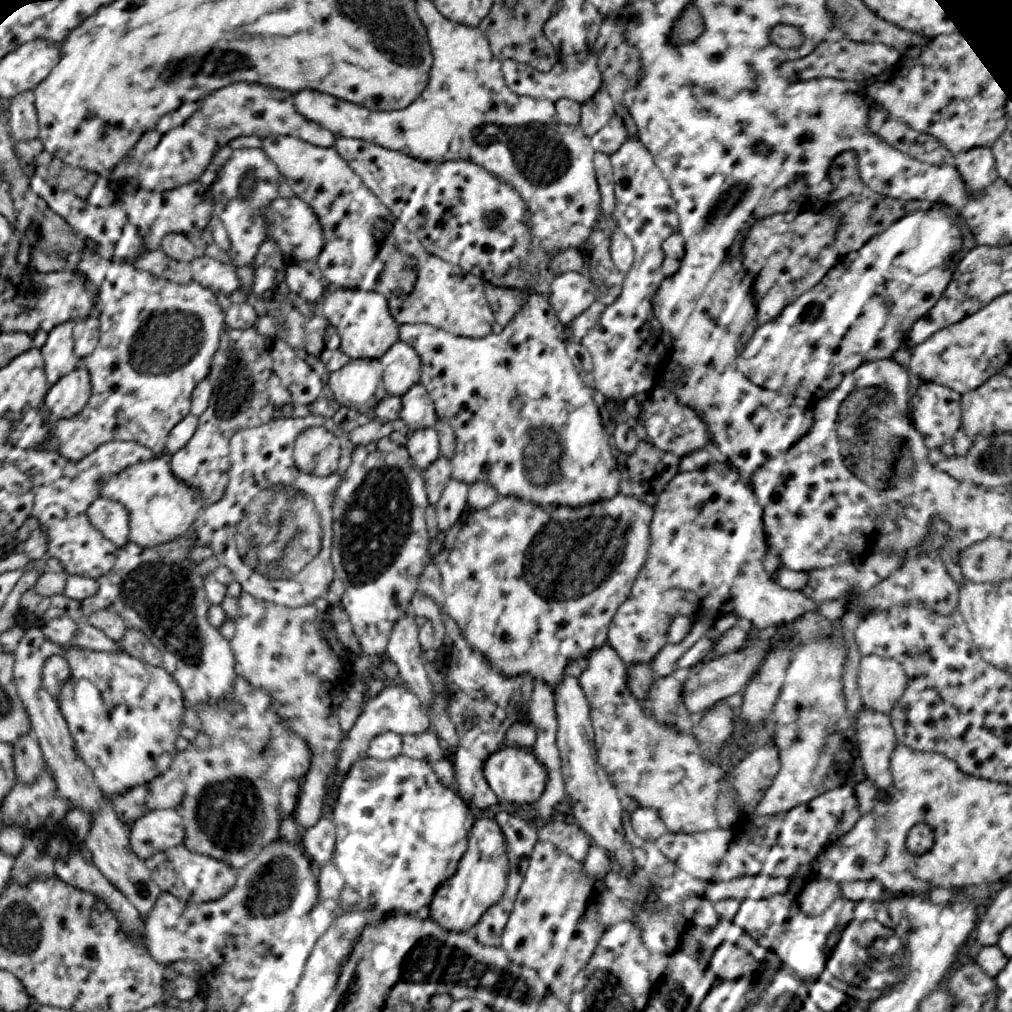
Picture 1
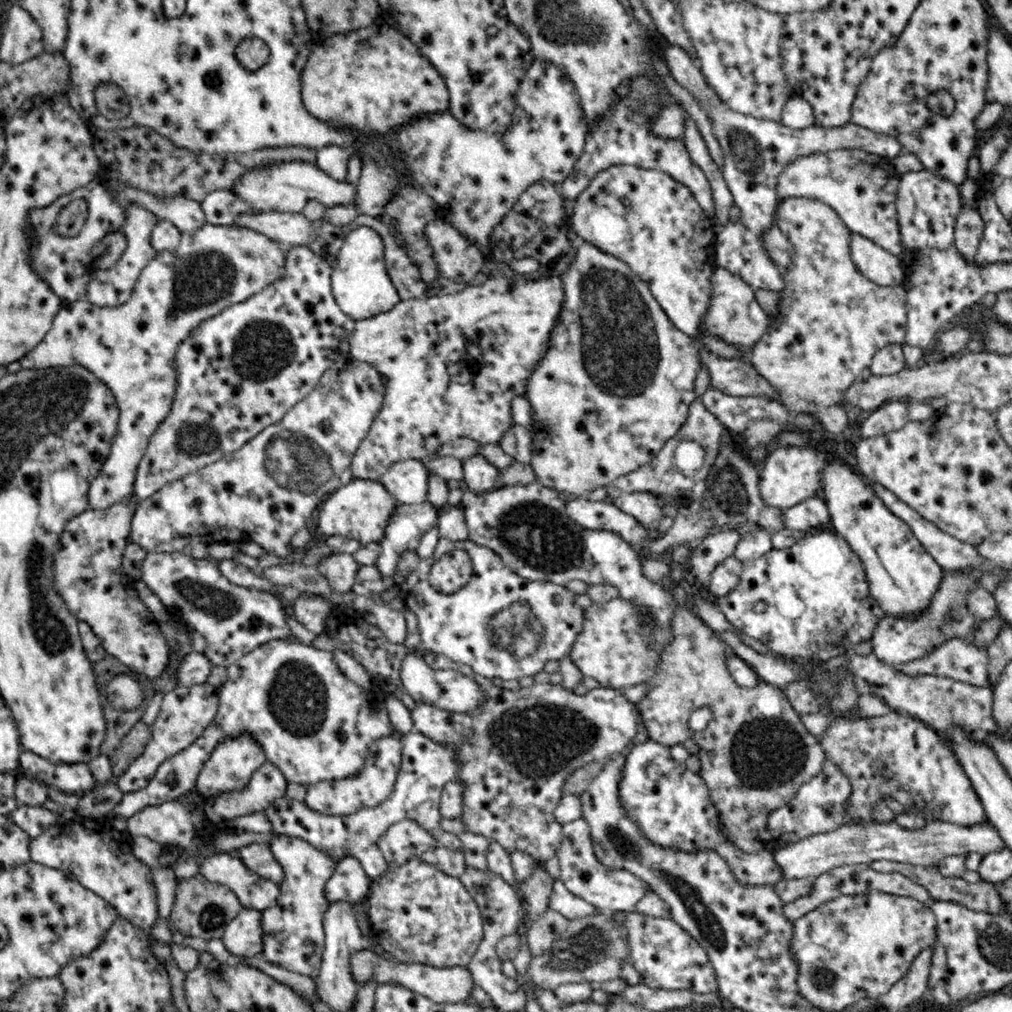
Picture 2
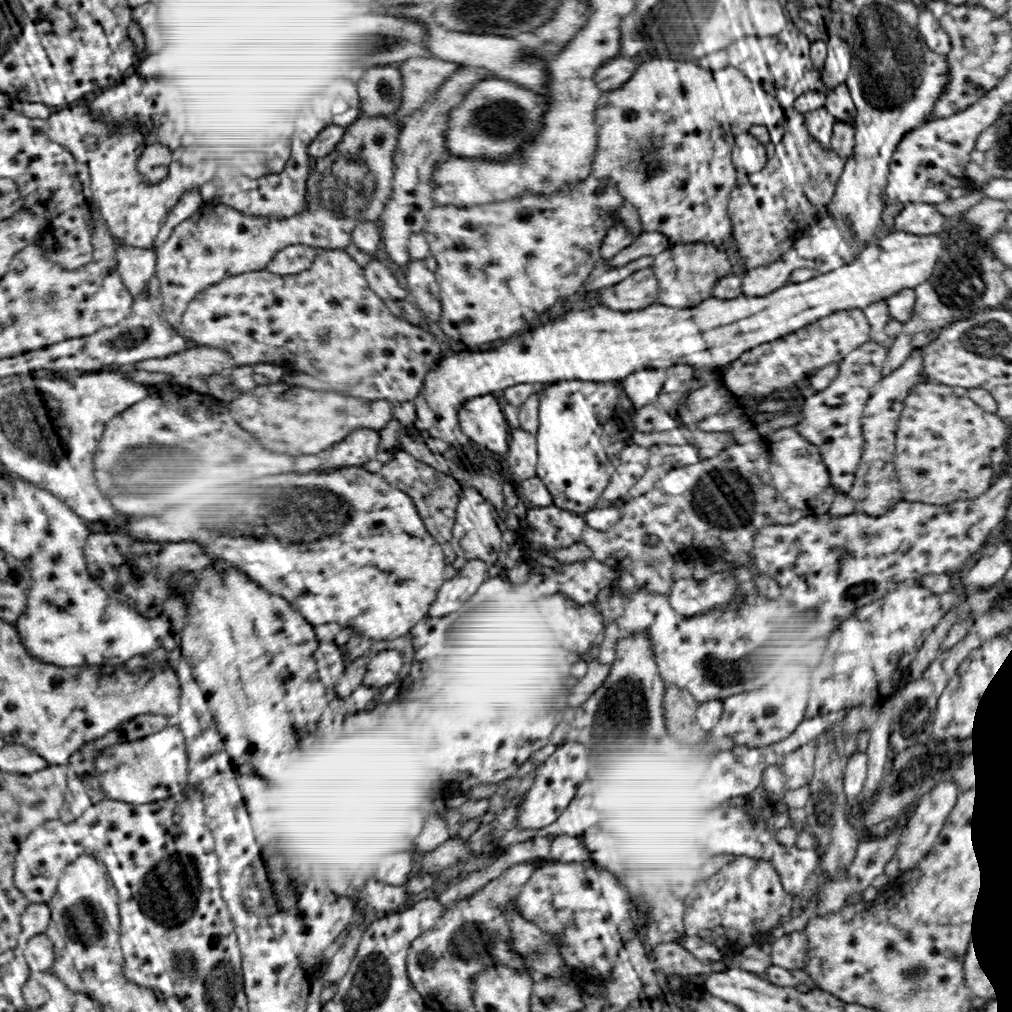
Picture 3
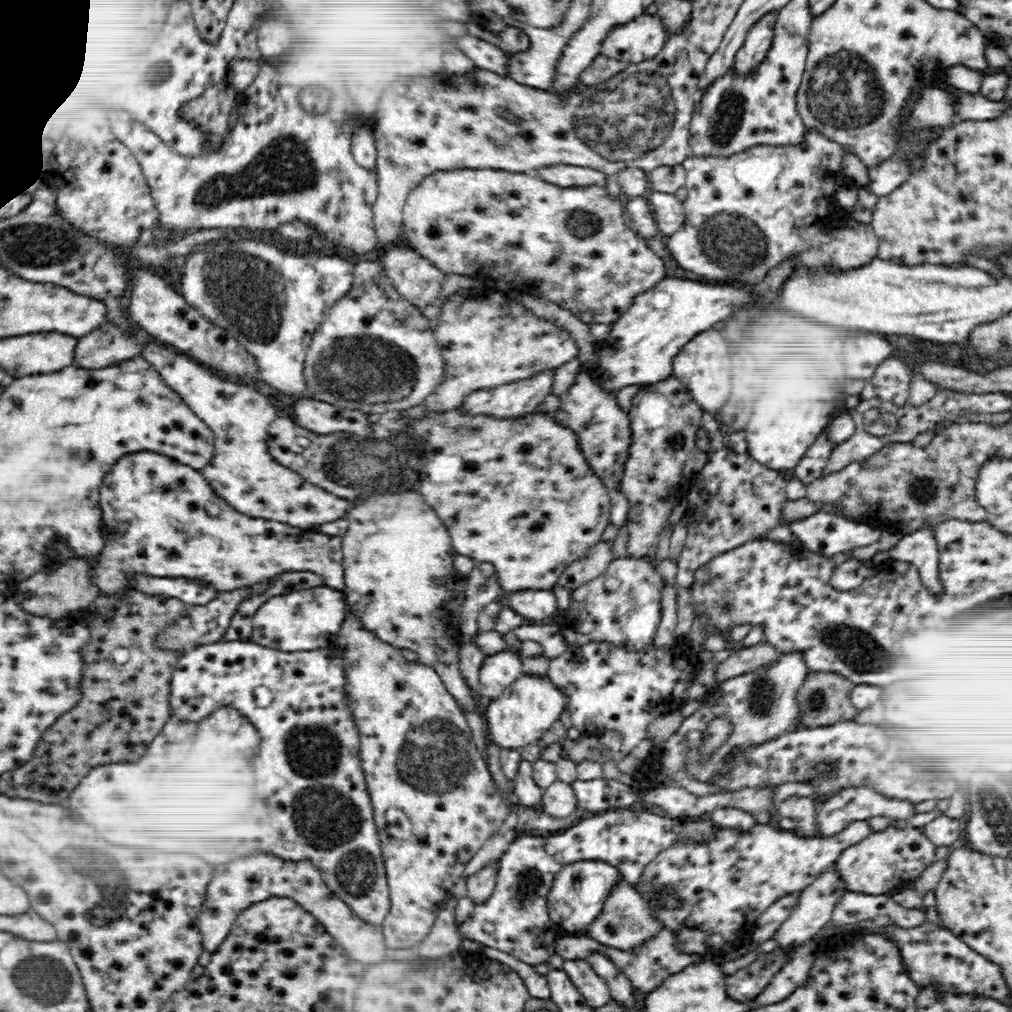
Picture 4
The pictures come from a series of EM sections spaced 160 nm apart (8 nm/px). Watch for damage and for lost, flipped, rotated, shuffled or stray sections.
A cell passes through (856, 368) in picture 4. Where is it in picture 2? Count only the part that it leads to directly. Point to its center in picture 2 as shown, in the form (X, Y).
(896, 642)

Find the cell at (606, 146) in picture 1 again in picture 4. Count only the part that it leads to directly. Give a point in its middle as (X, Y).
(312, 802)

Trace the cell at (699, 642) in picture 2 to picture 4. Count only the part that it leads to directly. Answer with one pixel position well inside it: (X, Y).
(923, 488)

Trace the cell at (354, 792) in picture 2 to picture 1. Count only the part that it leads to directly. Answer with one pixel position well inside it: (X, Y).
(67, 396)

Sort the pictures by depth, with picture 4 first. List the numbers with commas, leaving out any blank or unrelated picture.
4, 3, 2, 1

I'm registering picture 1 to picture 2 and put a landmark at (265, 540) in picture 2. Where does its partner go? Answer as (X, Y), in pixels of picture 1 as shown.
(313, 259)

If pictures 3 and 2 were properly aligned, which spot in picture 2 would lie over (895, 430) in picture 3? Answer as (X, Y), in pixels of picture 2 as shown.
(868, 892)

